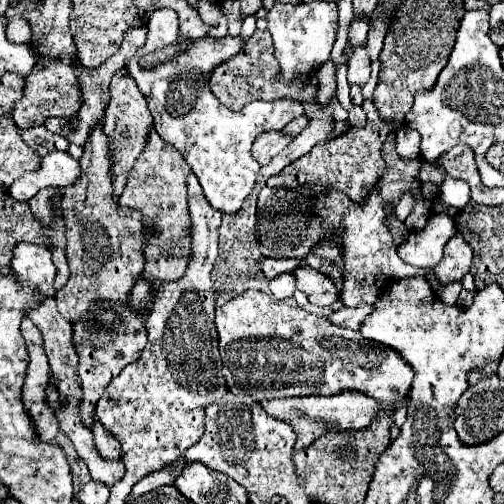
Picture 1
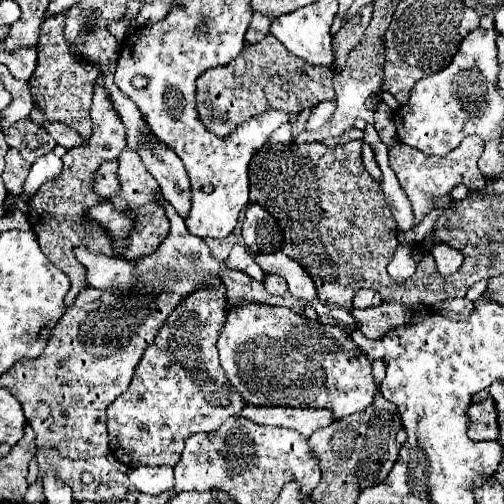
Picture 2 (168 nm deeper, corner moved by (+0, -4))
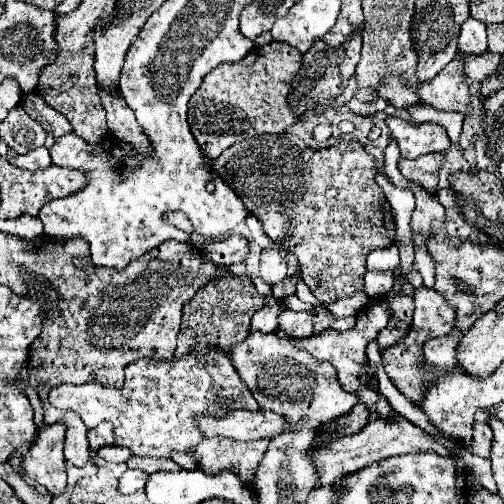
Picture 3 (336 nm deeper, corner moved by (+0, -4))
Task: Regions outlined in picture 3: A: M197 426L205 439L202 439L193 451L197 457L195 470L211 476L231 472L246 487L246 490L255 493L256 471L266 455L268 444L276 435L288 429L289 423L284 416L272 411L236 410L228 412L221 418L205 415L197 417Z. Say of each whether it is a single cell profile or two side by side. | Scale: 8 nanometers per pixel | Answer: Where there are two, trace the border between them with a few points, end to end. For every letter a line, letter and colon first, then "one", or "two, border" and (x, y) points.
A: two, border (205, 437), (220, 435), (222, 437), (236, 438), (240, 441), (264, 437), (270, 439)

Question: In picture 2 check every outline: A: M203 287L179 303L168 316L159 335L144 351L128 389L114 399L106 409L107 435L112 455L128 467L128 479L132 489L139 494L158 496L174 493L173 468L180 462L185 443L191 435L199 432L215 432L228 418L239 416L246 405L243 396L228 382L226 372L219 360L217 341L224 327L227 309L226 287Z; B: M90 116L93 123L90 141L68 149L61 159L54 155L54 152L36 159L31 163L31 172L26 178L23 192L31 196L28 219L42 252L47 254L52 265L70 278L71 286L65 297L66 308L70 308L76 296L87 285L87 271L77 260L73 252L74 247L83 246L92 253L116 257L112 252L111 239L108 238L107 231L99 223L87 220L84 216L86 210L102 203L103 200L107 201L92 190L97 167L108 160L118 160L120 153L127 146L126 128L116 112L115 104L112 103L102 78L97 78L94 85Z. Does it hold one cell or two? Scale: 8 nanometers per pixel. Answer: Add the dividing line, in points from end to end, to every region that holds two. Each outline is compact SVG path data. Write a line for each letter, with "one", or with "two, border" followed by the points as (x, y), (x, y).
A: two, border (172, 468), (164, 465), (142, 465), (129, 470)
B: two, border (61, 159), (62, 168), (60, 172), (54, 178), (47, 180), (33, 196)

